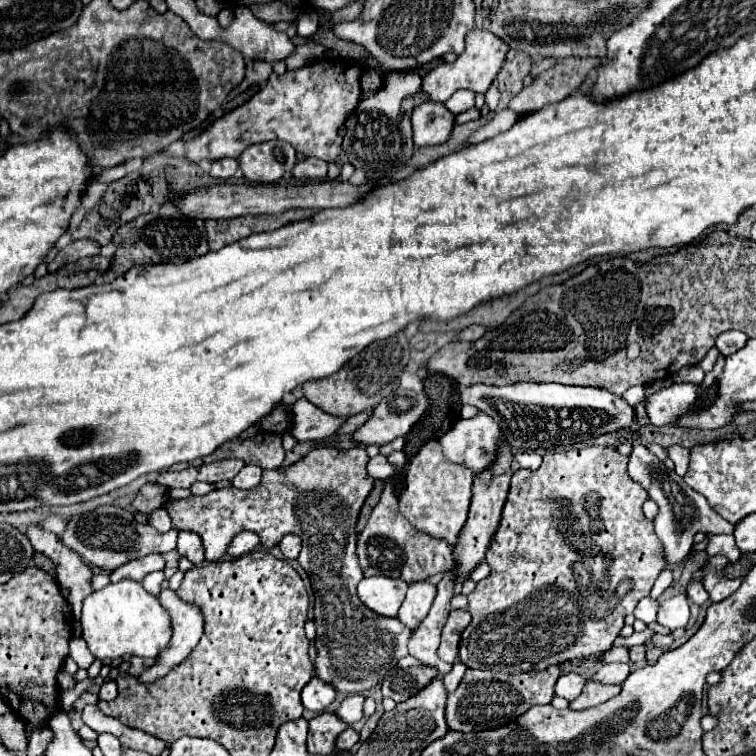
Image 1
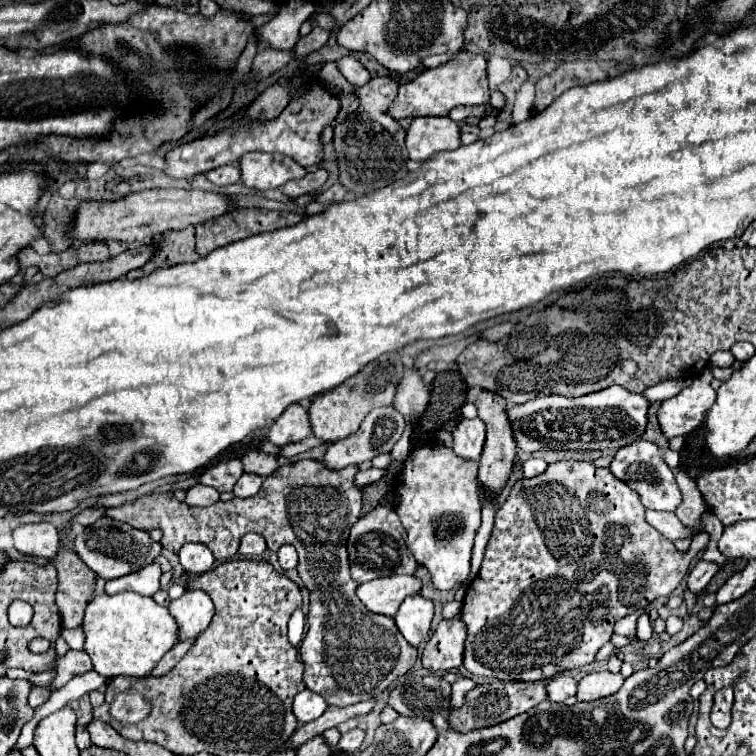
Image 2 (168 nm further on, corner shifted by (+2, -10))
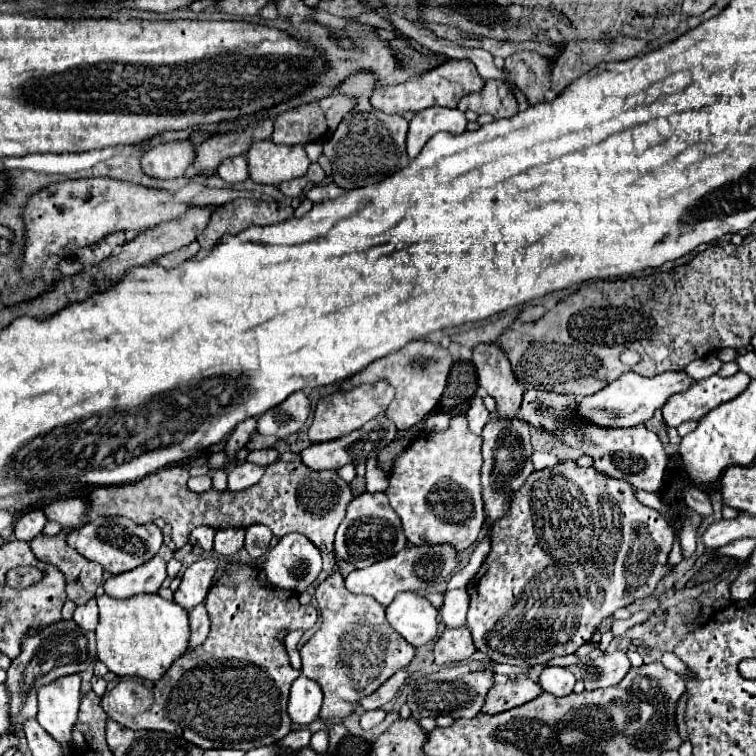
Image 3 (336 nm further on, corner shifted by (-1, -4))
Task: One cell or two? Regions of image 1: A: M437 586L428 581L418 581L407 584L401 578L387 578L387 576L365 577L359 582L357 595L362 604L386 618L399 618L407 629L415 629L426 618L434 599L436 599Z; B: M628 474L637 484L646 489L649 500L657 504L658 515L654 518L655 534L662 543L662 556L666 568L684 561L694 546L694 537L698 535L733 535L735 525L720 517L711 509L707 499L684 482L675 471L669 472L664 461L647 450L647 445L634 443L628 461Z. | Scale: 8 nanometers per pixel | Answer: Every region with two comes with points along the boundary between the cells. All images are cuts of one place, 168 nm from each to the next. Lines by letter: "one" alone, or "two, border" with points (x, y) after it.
A: two, border (409, 584), (397, 611), (397, 616)
B: one

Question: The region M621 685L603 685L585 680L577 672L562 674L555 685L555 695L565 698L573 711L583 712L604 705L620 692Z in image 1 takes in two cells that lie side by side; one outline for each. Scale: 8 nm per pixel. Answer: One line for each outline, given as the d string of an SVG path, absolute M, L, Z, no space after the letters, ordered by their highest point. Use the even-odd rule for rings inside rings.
M577 672L562 674L555 685L555 695L565 698L568 702L578 698L582 694L587 680Z
M588 679L582 694L579 694L578 698L569 702L569 709L583 712L595 706L604 705L608 700L618 695L620 689L621 685L603 685Z

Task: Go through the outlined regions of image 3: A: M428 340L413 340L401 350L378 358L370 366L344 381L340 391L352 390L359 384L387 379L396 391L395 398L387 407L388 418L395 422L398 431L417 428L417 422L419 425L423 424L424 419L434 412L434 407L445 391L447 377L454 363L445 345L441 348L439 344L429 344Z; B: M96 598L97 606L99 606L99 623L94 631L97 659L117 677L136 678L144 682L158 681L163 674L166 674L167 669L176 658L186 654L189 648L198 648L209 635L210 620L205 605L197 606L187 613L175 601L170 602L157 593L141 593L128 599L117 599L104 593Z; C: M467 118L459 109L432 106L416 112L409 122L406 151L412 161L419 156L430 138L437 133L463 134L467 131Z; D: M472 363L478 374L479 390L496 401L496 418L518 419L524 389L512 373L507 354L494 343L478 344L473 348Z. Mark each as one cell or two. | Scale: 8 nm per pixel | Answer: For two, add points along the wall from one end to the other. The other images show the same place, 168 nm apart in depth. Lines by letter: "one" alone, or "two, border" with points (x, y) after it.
A: one
B: two, border (188, 613), (189, 638), (187, 645), (189, 647)
C: one
D: one

